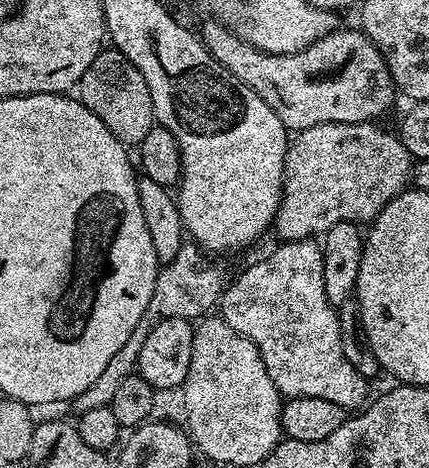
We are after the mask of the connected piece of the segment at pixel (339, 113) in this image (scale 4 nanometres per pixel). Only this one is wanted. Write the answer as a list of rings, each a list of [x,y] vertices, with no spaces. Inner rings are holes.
[[[206,20],[200,29],[200,37],[208,52],[236,80],[248,84],[276,116],[285,124],[287,131],[297,132],[304,128],[312,128],[312,124],[356,124],[357,122],[374,122],[394,102],[396,87],[392,76],[388,72],[388,64],[384,56],[376,48],[376,44],[370,42],[368,35],[361,29],[345,30],[339,28],[323,38],[317,38],[308,48],[304,48],[295,54],[266,54],[263,50],[257,50],[248,45],[240,35],[229,30],[217,20]]]

